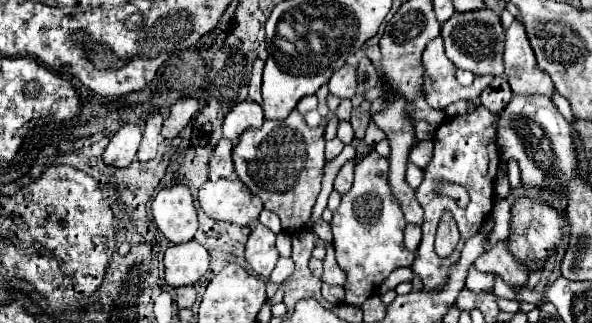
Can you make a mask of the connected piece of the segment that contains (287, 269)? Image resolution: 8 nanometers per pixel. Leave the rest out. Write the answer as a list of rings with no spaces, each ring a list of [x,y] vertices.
[[[280,257],[278,263],[276,263],[276,267],[274,267],[274,271],[272,271],[272,275],[270,275],[270,283],[280,285],[280,283],[286,281],[292,273],[294,273],[294,261]]]

